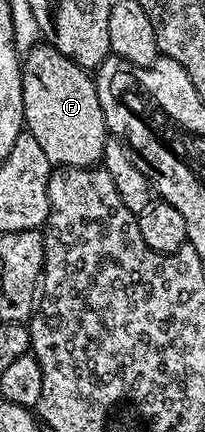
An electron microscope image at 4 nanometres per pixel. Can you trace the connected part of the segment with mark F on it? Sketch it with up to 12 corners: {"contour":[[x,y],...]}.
{"contour":[[52,44],[21,65],[25,128],[50,165],[102,163],[94,77]]}

